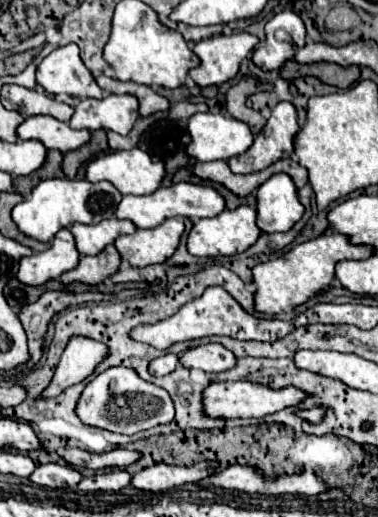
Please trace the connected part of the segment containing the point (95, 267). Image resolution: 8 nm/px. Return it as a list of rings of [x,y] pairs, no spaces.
[[[109,244],[103,252],[99,252],[95,256],[81,256],[79,264],[61,276],[61,282],[63,284],[71,284],[71,282],[99,284],[107,276],[115,274],[119,264],[121,264],[121,256],[119,256],[117,248],[113,244]]]

